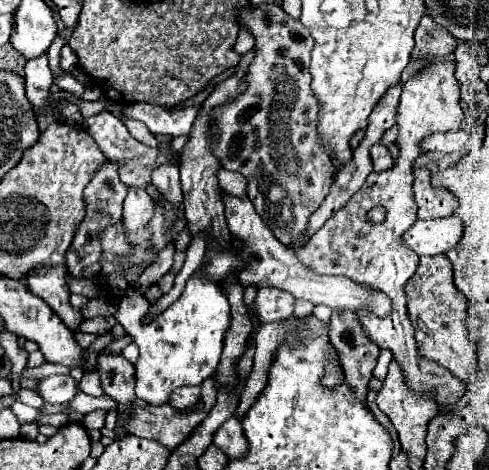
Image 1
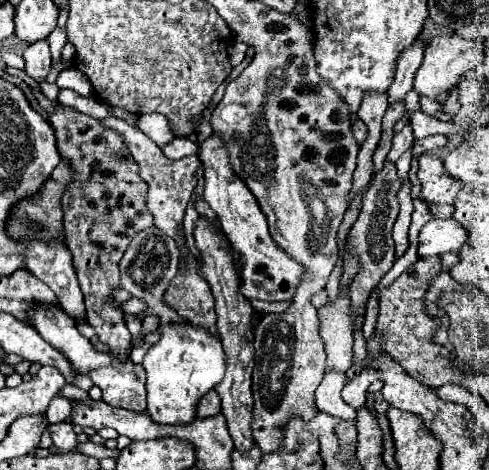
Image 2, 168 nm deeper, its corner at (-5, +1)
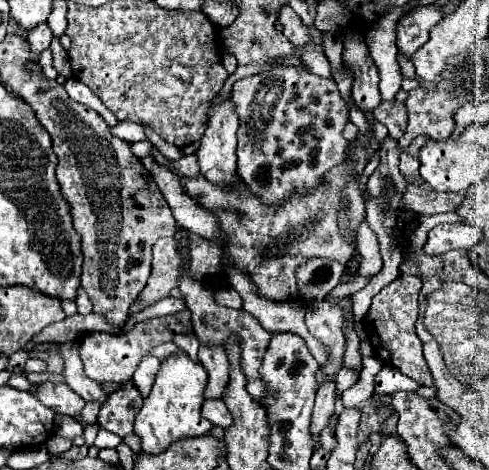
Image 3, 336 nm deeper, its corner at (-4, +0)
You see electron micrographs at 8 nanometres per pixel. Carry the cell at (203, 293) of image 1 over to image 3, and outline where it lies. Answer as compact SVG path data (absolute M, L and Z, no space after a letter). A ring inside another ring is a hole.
M178 351L160 363L152 391L144 399L144 407L136 415L134 423L134 431L142 439L144 453L162 453L170 443L178 439L200 437L212 429L212 423L202 419L200 415L206 385L208 385L206 367L198 361L192 361L184 351Z

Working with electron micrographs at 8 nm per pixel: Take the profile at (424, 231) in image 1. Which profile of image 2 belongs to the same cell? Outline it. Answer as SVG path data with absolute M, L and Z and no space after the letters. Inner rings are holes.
M429 220L419 234L419 256L459 252L467 240L469 232L457 220Z

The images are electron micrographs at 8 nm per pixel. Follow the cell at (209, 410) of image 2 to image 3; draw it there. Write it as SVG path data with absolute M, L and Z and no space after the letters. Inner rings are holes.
M218 399L218 401L204 401L204 405L202 405L202 417L208 419L210 423L218 425L218 427L232 425L232 415L230 415L230 411L224 405L222 399Z

